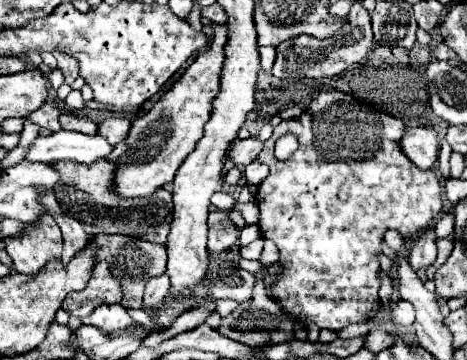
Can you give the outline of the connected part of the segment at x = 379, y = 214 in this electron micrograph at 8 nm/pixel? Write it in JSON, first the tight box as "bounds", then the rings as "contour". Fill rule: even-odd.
{"bounds":[255,92,441,332],"contour":[[[323,92],[323,94],[319,94],[309,104],[309,108],[299,118],[283,120],[279,126],[275,126],[273,136],[269,140],[265,140],[265,146],[263,146],[263,150],[259,154],[259,162],[269,166],[269,176],[259,184],[259,192],[255,194],[257,206],[261,210],[259,228],[261,228],[263,238],[273,240],[277,244],[279,254],[281,254],[279,262],[283,266],[283,272],[273,276],[273,284],[271,284],[273,286],[273,300],[277,300],[281,310],[287,316],[291,316],[293,320],[299,320],[303,324],[317,324],[319,328],[327,328],[327,330],[333,330],[333,332],[337,332],[339,328],[345,328],[347,324],[361,324],[361,322],[373,320],[375,314],[381,308],[381,302],[379,302],[379,296],[377,296],[377,290],[379,290],[379,278],[377,278],[379,260],[377,260],[377,254],[381,252],[381,242],[383,242],[385,230],[393,228],[393,230],[401,232],[401,236],[415,236],[415,234],[427,230],[441,216],[441,182],[439,182],[439,176],[433,170],[419,170],[399,150],[397,142],[401,140],[403,132],[405,132],[405,124],[399,118],[393,118],[393,116],[381,112],[381,110],[375,110],[373,106],[361,104],[361,100],[357,100],[357,98],[349,96],[349,94],[343,94],[343,92]],[[287,132],[295,132],[297,134],[299,148],[297,148],[297,152],[289,160],[281,162],[281,160],[275,158],[273,150],[275,150],[277,138],[287,134]]]}

